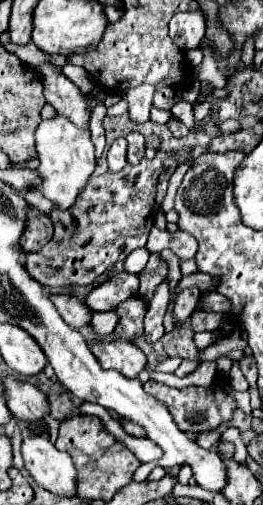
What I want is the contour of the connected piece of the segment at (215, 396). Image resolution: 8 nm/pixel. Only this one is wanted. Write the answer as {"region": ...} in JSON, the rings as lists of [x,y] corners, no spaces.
{"region":[[[216,377],[216,385],[212,389],[202,389],[202,387],[174,389],[174,387],[168,387],[164,383],[158,383],[158,381],[150,379],[148,383],[144,383],[144,391],[148,391],[154,399],[160,399],[162,403],[166,403],[168,411],[172,411],[172,415],[176,419],[176,425],[182,431],[204,433],[204,431],[216,429],[222,421],[228,421],[232,417],[232,411],[236,409],[234,399],[224,393],[224,385],[226,385],[226,379]]]}

